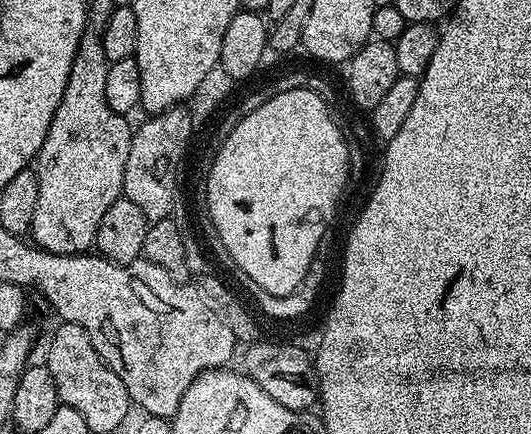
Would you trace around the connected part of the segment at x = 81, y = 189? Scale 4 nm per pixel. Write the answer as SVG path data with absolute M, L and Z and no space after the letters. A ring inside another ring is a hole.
M86 31L81 38L81 45L75 54L75 62L71 62L71 78L67 78L67 90L63 90L63 98L59 102L59 110L55 110L55 118L51 118L51 126L47 130L47 138L43 142L43 146L37 151L35 161L35 171L38 178L38 206L35 208L33 227L31 229L32 243L40 248L42 252L50 252L56 256L80 256L88 253L94 247L97 241L97 231L99 230L99 222L103 222L103 214L107 214L107 210L115 203L122 199L123 196L123 174L127 166L127 154L131 154L131 142L133 141L134 129L129 128L129 120L124 116L115 114L115 110L111 110L111 106L107 106L107 94L104 88L107 86L107 70L109 69L110 60L107 54L103 54L103 46L101 45L101 37L96 31Z

